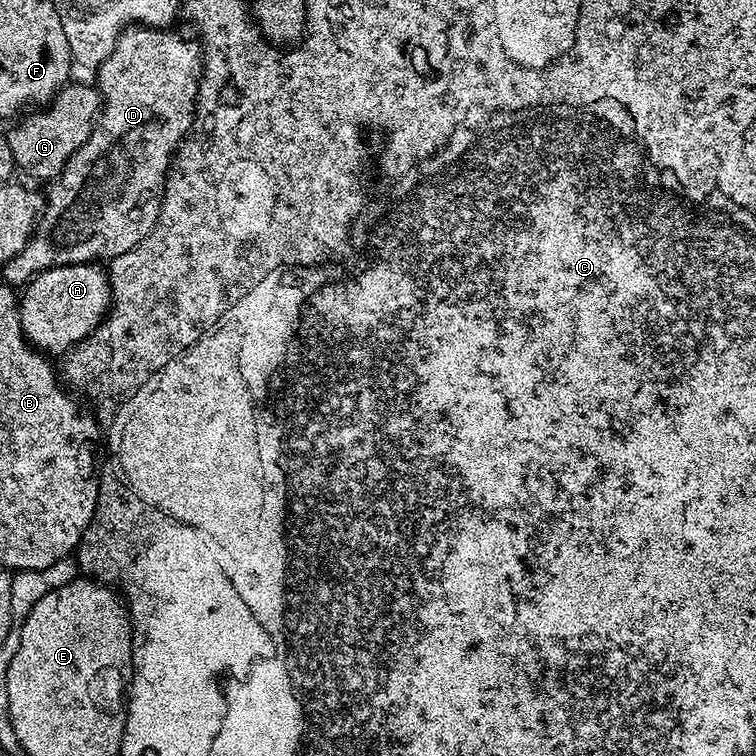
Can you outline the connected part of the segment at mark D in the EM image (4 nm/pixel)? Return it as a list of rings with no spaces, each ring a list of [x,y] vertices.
[[[129,26],[118,38],[114,50],[103,57],[105,60],[94,79],[95,87],[100,89],[102,111],[96,117],[88,141],[72,155],[70,162],[66,162],[59,176],[47,185],[46,203],[32,237],[9,264],[3,265],[3,283],[23,286],[38,273],[54,266],[90,264],[99,260],[111,262],[114,257],[126,254],[126,250],[134,250],[152,233],[160,216],[157,197],[152,195],[163,189],[168,165],[172,163],[176,149],[192,131],[200,75],[204,72],[201,45],[172,30],[168,26]]]

